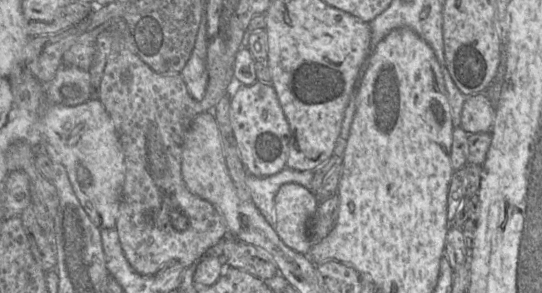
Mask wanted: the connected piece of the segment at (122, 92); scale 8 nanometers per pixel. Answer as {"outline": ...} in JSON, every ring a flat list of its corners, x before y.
{"outline":[[114,37,97,97,115,126,124,154,125,181,115,229,129,264,141,275,154,275,170,260,179,261,185,268,198,262,209,248,228,236,219,211,191,193,182,178,182,144,193,119,200,114,200,102,190,96,180,74,153,71,120,38]]}

